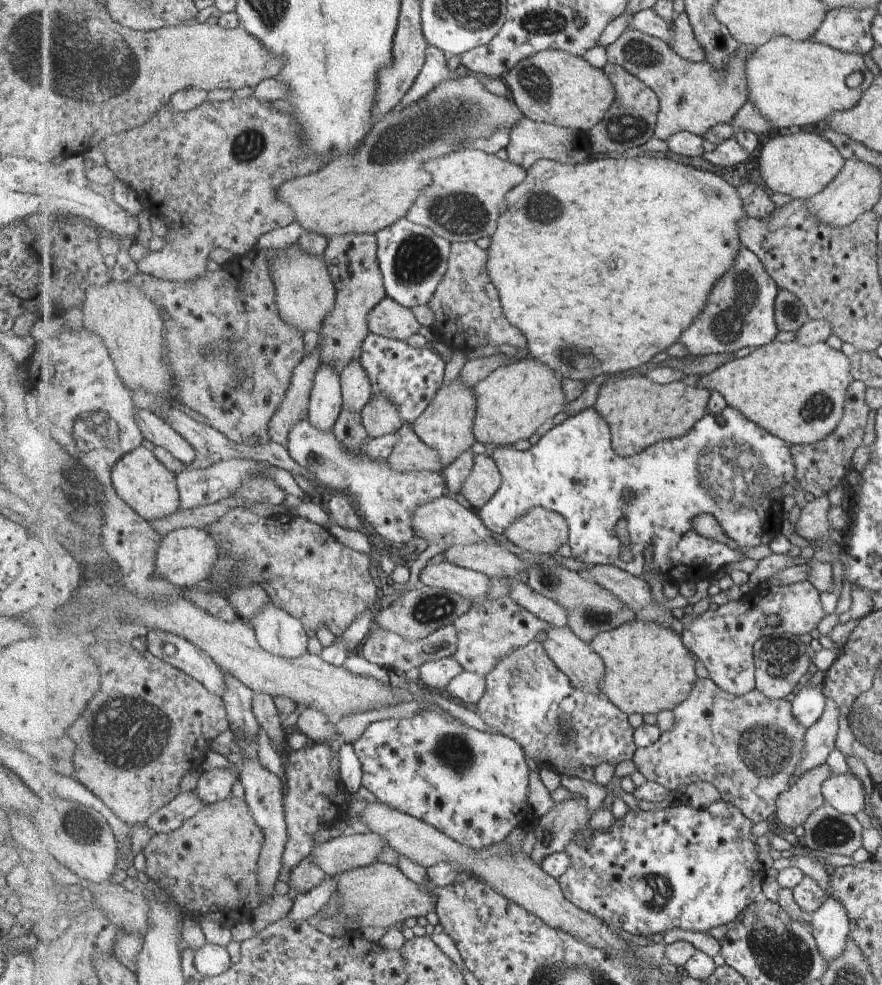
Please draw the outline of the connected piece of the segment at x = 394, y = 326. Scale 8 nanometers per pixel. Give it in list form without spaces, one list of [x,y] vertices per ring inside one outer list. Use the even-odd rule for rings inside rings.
[[[386,297],[369,314],[371,333],[387,336],[387,338],[409,340],[411,336],[418,334],[419,328],[421,324],[415,318],[415,314],[390,297]]]

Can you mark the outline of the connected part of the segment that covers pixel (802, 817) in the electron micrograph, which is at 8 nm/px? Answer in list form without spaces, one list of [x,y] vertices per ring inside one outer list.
[[[828,763],[807,772],[805,776],[801,776],[799,780],[793,783],[792,788],[780,796],[777,800],[777,817],[783,823],[783,825],[795,829],[797,827],[805,825],[805,822],[809,820],[809,816],[819,810],[825,804],[827,804],[824,798],[823,788],[824,783],[834,776],[834,772]]]

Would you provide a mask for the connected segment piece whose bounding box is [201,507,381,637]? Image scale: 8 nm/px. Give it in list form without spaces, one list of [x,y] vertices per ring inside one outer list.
[[[237,507],[221,516],[216,522],[203,526],[201,530],[207,530],[211,534],[220,552],[211,568],[211,576],[205,584],[211,585],[228,598],[231,596],[231,590],[242,585],[251,586],[251,583],[255,583],[261,586],[275,606],[284,602],[293,604],[293,617],[305,626],[309,637],[317,636],[319,628],[323,626],[327,626],[335,637],[343,636],[347,628],[381,598],[380,588],[377,588],[376,581],[373,580],[375,576],[369,554],[343,546],[327,529],[301,516],[286,512],[261,518],[252,514],[248,508]]]

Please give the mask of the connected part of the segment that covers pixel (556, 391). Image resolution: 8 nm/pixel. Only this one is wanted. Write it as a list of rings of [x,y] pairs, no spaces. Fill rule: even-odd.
[[[530,355],[497,368],[488,378],[473,387],[477,396],[473,430],[476,441],[483,445],[513,447],[515,442],[531,438],[547,420],[554,420],[565,409],[567,400],[563,390],[563,378],[551,366]]]

